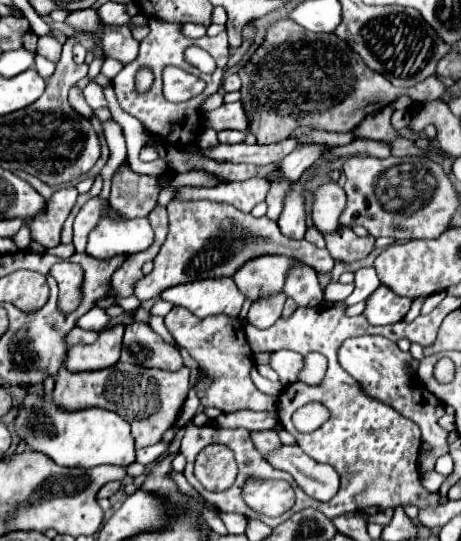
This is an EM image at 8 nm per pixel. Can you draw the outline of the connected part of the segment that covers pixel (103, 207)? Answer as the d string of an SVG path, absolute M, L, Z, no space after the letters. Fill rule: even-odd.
M93 197L89 199L81 211L75 217L73 223L73 245L77 251L85 251L85 243L87 243L87 235L95 229L95 225L103 219L111 219L111 221L125 221L123 215L119 215L107 201Z

